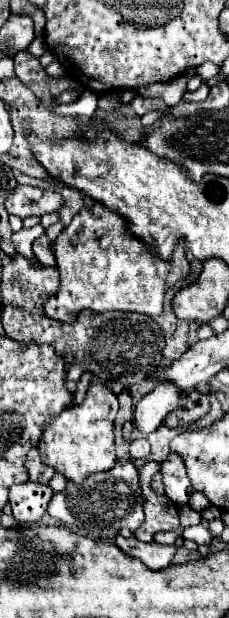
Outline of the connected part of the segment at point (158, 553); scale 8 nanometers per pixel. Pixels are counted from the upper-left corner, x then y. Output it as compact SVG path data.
M122 535L116 537L116 545L122 549L122 553L140 559L148 569L160 571L166 569L176 553L174 545L158 545L158 543L142 543L136 537L124 539Z

